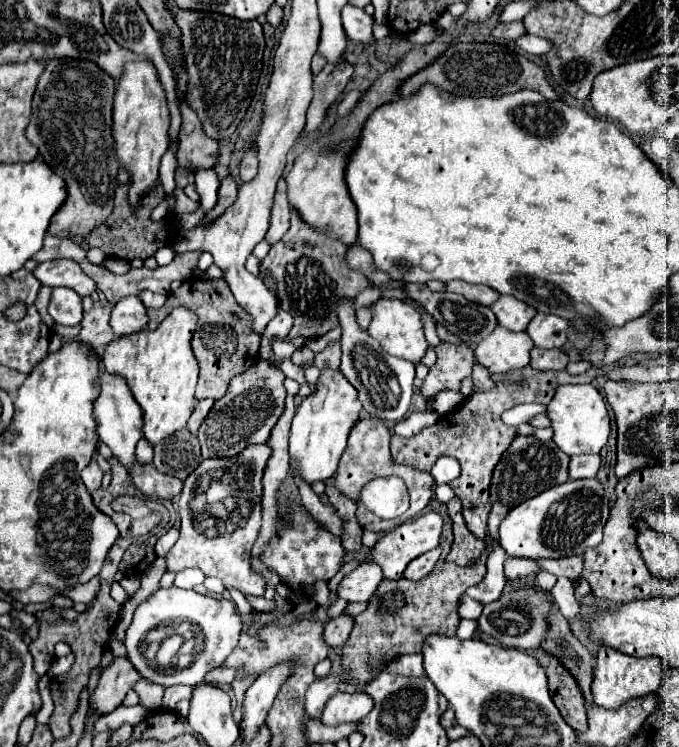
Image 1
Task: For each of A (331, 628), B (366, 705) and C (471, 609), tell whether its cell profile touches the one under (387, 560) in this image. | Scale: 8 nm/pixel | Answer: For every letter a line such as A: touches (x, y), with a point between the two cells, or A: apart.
A: apart
B: apart
C: apart

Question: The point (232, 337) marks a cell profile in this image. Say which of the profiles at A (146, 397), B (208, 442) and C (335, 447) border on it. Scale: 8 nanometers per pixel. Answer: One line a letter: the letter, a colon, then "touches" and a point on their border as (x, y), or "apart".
A: touches (190, 341)
B: touches (228, 385)
C: apart

